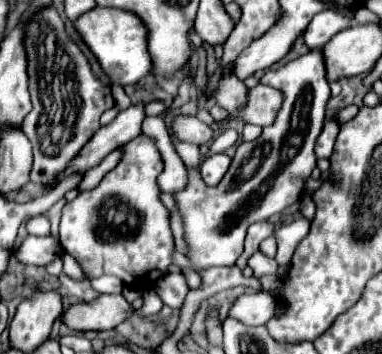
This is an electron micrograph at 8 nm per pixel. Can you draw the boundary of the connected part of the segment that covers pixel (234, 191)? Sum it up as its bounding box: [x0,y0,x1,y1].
[173,50,329,268]

